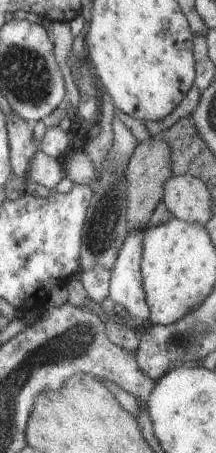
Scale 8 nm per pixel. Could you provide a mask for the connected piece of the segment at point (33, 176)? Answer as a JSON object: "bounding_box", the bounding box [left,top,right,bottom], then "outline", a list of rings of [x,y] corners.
{"bounding_box":[24,148,63,189],"outline":[[[37,148],[27,163],[24,174],[26,186],[28,183],[34,183],[50,189],[62,178],[63,167],[60,159],[47,156]]]}

